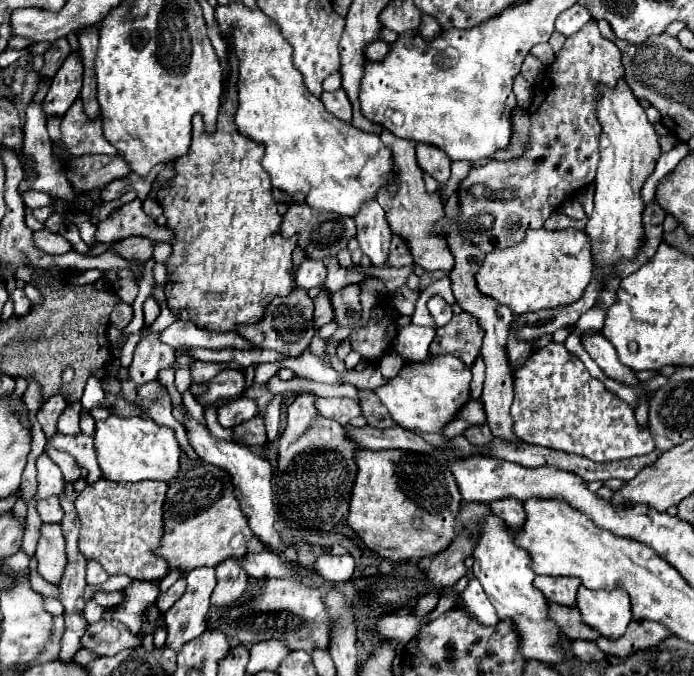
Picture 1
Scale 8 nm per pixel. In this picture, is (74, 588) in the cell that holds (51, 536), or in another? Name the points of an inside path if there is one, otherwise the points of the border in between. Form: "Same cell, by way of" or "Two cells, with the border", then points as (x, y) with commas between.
Two cells, with the border (58, 586), (60, 584), (61, 578), (63, 577), (64, 569), (67, 563), (65, 558), (65, 541), (60, 524)

